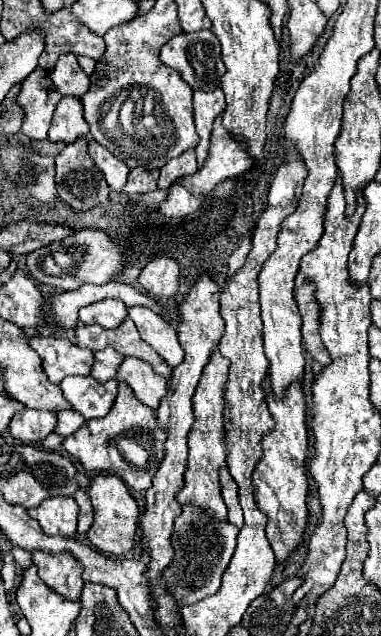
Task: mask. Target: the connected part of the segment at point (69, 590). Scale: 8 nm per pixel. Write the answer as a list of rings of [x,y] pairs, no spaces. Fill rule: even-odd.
[[[42,550],[32,552],[32,562],[38,568],[38,574],[42,574],[42,580],[60,592],[68,600],[80,598],[82,592],[82,564],[70,554],[48,554]]]

